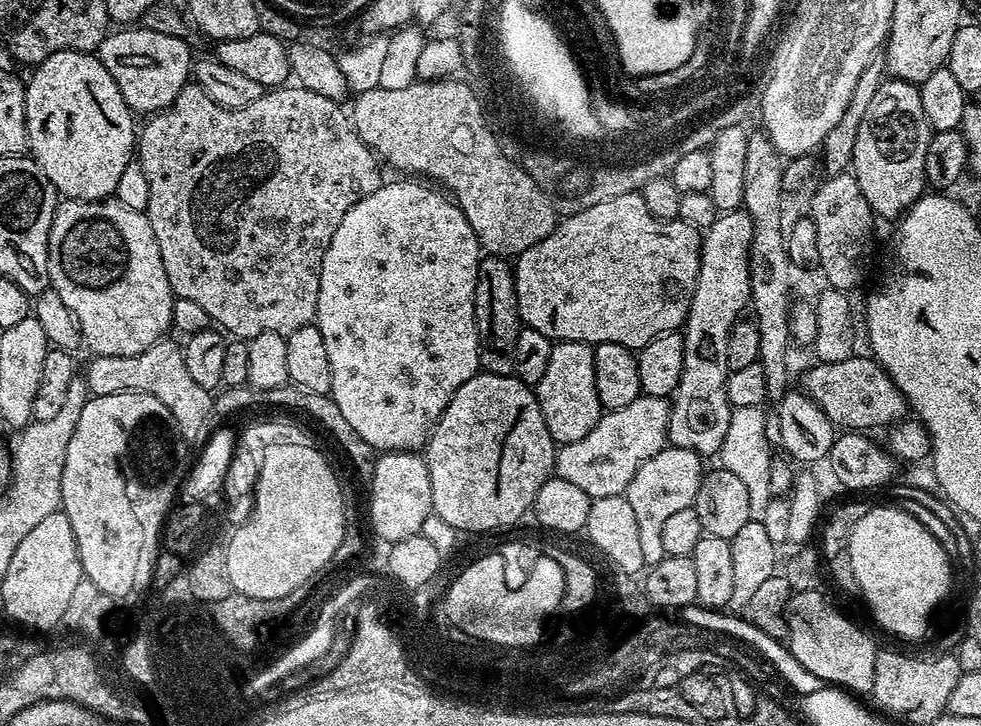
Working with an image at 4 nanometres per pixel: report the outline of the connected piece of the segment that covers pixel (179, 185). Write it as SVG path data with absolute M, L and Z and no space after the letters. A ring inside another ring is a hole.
M189 82L180 91L178 98L174 98L170 107L151 113L145 119L148 121L144 128L142 124L138 132L138 163L146 174L146 182L150 182L150 202L146 215L150 230L154 230L154 238L158 238L158 250L162 250L162 266L166 266L166 278L170 278L173 297L198 302L198 306L206 310L213 325L221 324L216 326L223 329L229 337L246 341L252 341L263 331L273 331L274 334L286 338L294 330L302 330L302 326L315 321L322 258L326 258L326 246L330 246L330 238L334 238L334 230L338 230L346 210L350 210L354 202L374 194L374 190L378 190L382 183L378 157L372 149L364 145L362 138L356 133L349 113L345 109L343 112L337 101L322 94L314 94L314 90L299 86L288 87L277 86L265 91L256 101L242 106L241 109L228 109L214 102L206 88Z

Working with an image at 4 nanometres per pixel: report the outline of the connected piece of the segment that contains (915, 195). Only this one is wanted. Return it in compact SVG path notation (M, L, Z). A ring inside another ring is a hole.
M885 79L862 117L862 126L858 126L850 165L858 186L862 186L862 194L866 194L866 202L870 202L879 219L881 216L884 220L895 221L912 207L915 200L925 195L924 171L932 134L922 110L919 87L909 80Z

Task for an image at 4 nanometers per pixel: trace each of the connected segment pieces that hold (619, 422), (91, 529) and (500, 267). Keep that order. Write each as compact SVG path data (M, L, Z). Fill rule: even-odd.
M642 394L630 406L605 411L586 438L557 447L555 475L578 486L578 490L593 500L627 493L630 478L634 478L638 466L666 447L671 408L663 396Z
M119 392L105 396L92 396L82 406L82 414L78 417L78 426L74 426L74 438L70 438L70 446L66 446L66 466L62 470L62 511L70 518L70 526L74 532L80 565L84 576L94 582L94 586L102 596L115 598L124 592L128 584L132 584L132 572L136 572L136 552L140 552L140 528L132 524L132 510L128 509L128 500L124 500L124 488L120 488L122 474L116 472L116 456L120 456L120 448L124 448L124 436L132 433L132 424L140 420L140 416L148 416L151 412L164 412L166 406L145 392Z
M485 255L480 262L474 298L476 329L480 335L480 367L483 371L499 376L515 373L514 349L518 347L518 334L522 321L518 314L516 274L513 265L505 257Z

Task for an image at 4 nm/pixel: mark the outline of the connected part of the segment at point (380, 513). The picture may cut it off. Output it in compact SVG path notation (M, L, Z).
M385 452L377 455L370 484L372 505L368 508L368 516L372 519L373 530L387 542L417 535L422 522L433 515L428 461L423 455L416 452Z

